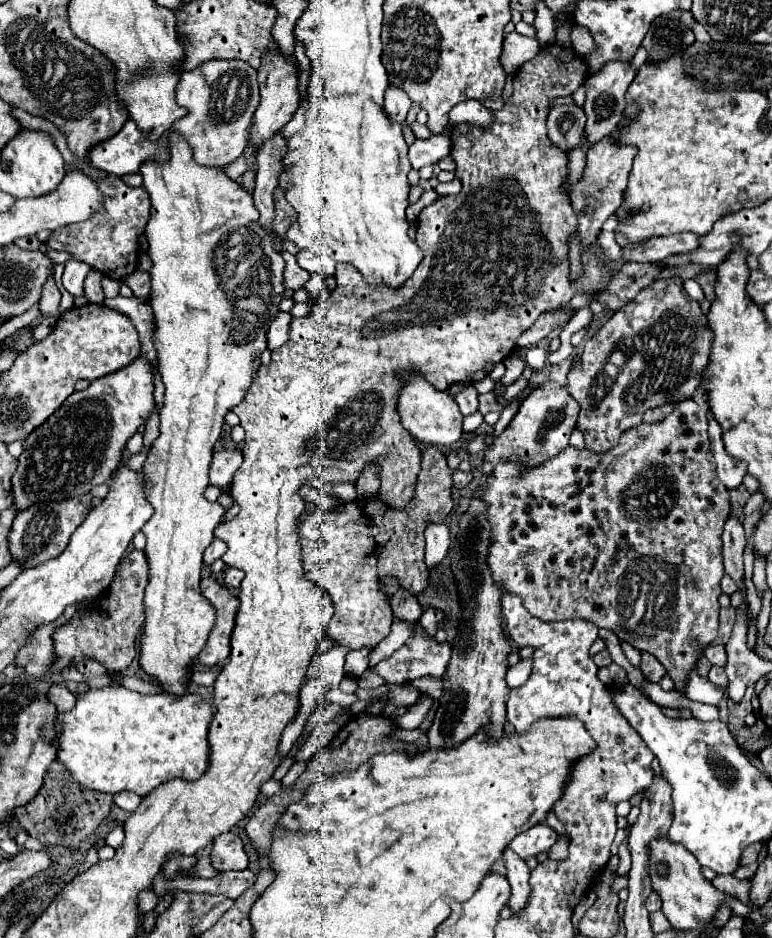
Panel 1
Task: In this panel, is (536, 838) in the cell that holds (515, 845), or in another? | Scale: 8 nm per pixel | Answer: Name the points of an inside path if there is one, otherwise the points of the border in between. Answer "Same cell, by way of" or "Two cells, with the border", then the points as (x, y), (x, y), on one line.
Same cell, by way of (525, 840)

